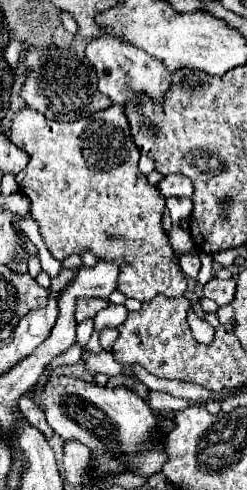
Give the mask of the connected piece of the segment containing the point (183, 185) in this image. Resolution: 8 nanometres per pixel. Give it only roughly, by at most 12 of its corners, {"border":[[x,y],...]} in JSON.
{"border":[[169,174],[157,184],[163,198],[193,196],[191,180]]}

